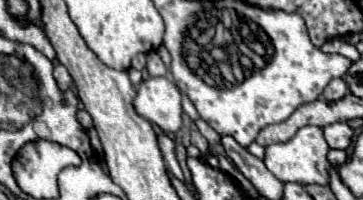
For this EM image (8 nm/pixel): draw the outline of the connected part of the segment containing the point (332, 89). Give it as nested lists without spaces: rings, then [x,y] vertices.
[[[342,78],[332,80],[332,82],[324,88],[324,92],[322,92],[322,98],[328,100],[328,102],[340,100],[340,98],[344,98],[344,96],[346,96],[346,84],[344,84]]]

